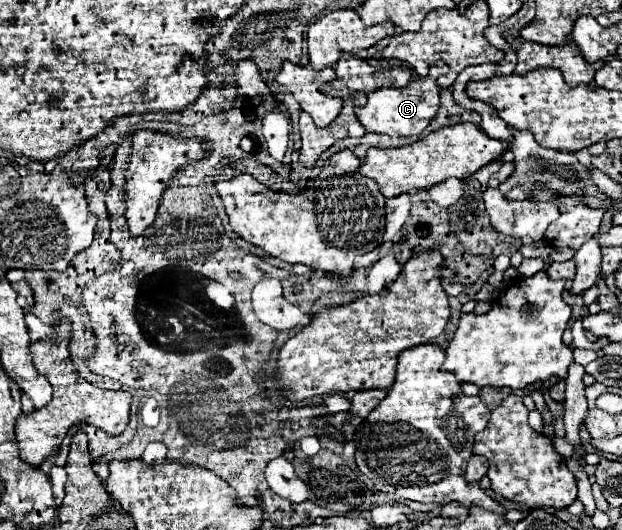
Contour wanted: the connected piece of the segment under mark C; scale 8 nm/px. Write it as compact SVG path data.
M427 75L411 81L403 89L377 89L369 93L367 105L359 107L355 111L355 117L371 133L383 133L389 137L411 137L419 135L431 123L437 111L439 111L439 85L431 75Z

